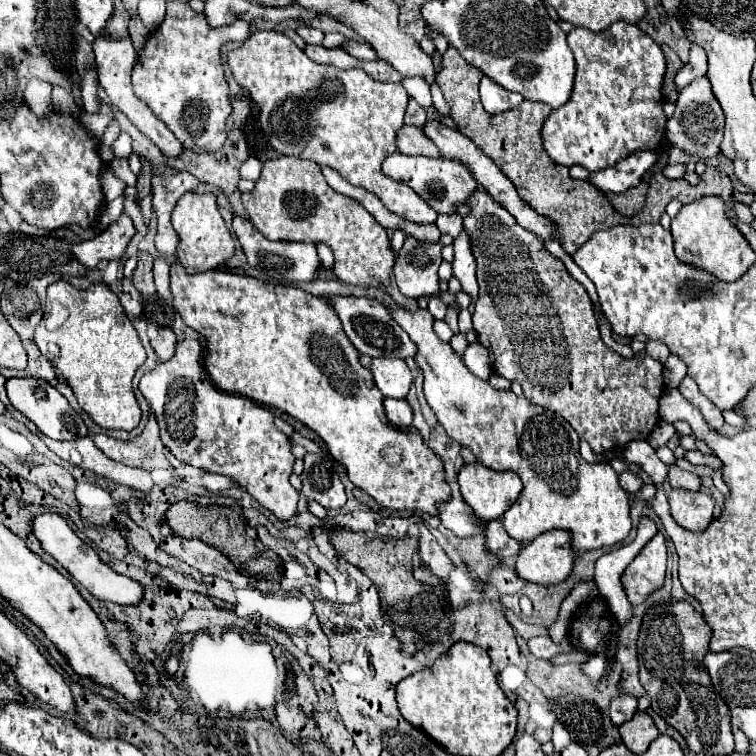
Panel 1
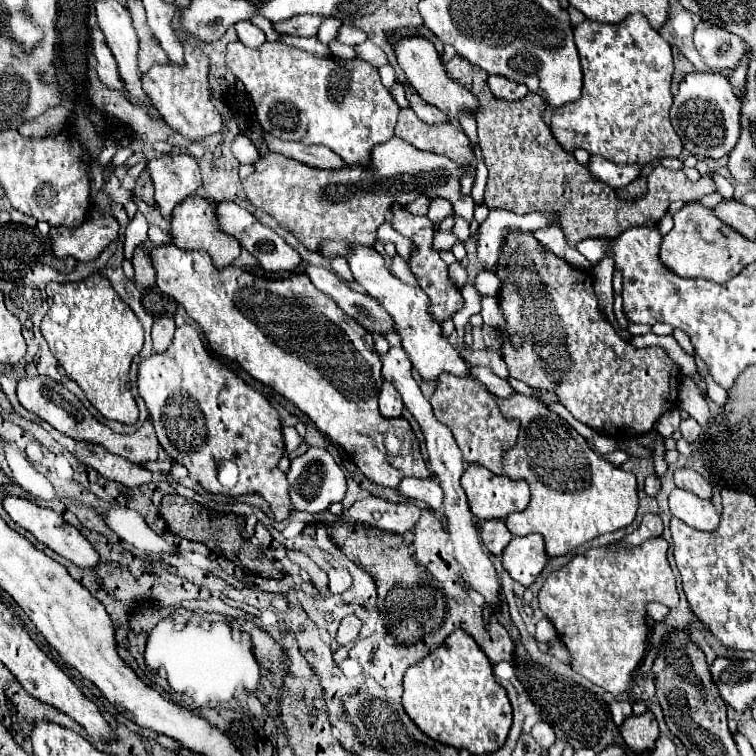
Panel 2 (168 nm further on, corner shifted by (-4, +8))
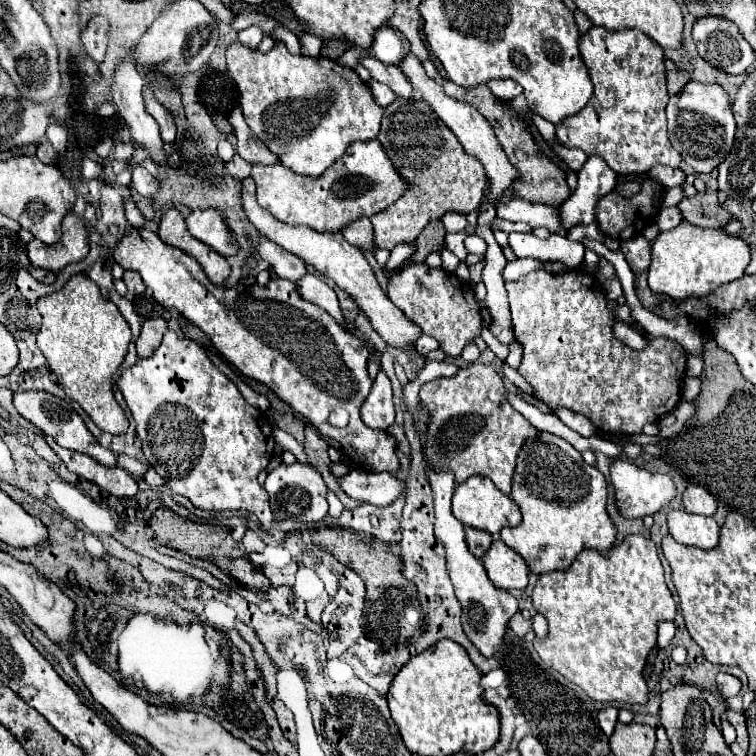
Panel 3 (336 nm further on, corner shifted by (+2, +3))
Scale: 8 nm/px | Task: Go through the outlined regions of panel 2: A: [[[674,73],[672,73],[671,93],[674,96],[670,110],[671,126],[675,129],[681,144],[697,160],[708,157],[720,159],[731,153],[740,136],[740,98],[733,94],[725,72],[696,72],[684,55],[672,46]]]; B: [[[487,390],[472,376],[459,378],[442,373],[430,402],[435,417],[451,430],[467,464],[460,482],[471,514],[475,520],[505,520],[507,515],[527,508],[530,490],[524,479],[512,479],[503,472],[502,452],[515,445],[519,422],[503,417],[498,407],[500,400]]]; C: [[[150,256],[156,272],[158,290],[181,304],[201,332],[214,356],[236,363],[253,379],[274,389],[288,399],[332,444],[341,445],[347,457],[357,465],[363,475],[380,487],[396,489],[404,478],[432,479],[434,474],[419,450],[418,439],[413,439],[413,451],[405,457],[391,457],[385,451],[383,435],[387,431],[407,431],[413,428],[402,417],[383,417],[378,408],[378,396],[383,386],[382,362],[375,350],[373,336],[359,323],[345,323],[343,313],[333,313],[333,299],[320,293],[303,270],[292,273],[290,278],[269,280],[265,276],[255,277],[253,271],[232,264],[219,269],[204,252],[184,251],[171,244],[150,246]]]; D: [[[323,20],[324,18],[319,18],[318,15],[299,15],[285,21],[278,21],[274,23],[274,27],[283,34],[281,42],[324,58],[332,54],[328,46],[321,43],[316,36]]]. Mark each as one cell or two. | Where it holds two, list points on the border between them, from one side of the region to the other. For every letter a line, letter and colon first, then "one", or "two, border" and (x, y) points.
A: two, border (695, 72), (689, 72), (680, 81), (675, 95)
B: two, border (467, 465), (469, 463), (477, 463), (492, 472), (503, 474)
C: one
D: two, border (283, 34), (302, 37), (315, 36)

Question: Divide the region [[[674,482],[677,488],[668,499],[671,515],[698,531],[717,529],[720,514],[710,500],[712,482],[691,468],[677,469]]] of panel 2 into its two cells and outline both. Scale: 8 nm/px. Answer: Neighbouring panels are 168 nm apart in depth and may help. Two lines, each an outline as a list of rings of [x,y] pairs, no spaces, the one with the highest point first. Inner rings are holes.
[[[680,468],[674,472],[674,482],[677,488],[686,489],[701,499],[712,498],[712,482],[696,470]]]
[[[680,488],[674,489],[670,494],[668,505],[672,516],[698,531],[710,532],[717,529],[720,514],[711,500],[701,499],[691,491]]]

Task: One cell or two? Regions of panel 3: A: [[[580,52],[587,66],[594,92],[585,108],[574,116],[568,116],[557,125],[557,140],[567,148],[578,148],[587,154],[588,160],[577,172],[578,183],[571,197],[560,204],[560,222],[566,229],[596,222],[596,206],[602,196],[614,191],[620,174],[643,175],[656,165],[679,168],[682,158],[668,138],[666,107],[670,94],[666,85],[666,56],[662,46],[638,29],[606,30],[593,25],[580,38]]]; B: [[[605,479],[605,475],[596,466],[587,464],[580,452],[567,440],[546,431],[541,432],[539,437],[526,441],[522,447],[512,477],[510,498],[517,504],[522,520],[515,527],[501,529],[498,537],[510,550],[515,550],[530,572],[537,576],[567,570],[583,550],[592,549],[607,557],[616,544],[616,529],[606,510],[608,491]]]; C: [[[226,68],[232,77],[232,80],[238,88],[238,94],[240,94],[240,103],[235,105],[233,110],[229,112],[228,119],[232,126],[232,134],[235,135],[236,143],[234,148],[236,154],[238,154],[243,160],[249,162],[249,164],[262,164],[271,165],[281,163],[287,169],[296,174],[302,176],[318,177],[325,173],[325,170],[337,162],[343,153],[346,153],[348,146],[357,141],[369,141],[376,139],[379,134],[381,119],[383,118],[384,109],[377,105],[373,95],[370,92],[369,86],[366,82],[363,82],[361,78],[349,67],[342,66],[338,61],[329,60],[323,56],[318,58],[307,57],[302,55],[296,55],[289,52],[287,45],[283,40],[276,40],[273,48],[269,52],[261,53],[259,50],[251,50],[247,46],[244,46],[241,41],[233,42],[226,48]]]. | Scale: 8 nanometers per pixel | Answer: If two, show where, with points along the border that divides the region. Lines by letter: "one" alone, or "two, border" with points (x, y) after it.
A: two, border (588, 157), (591, 155), (599, 156), (617, 175)
B: one
C: two, border (239, 104), (243, 119), (250, 131), (276, 155), (279, 162)

